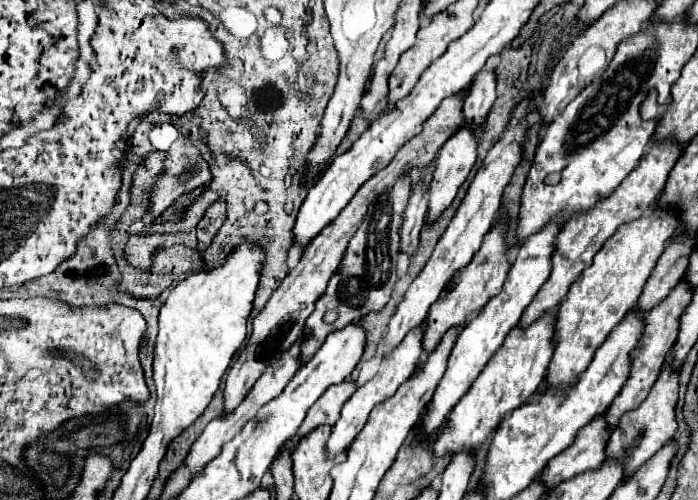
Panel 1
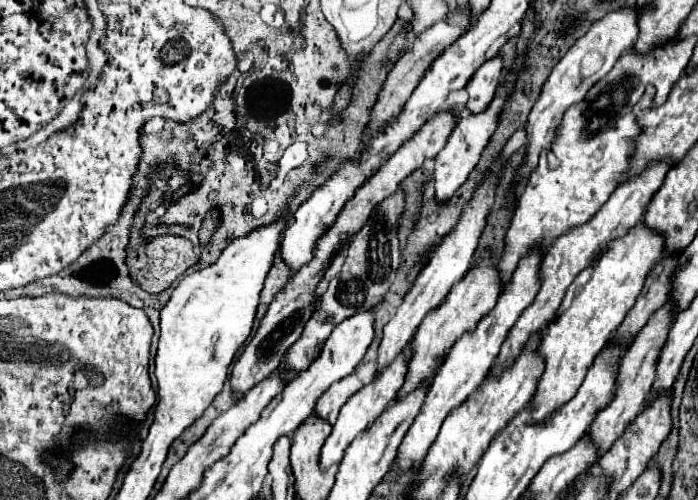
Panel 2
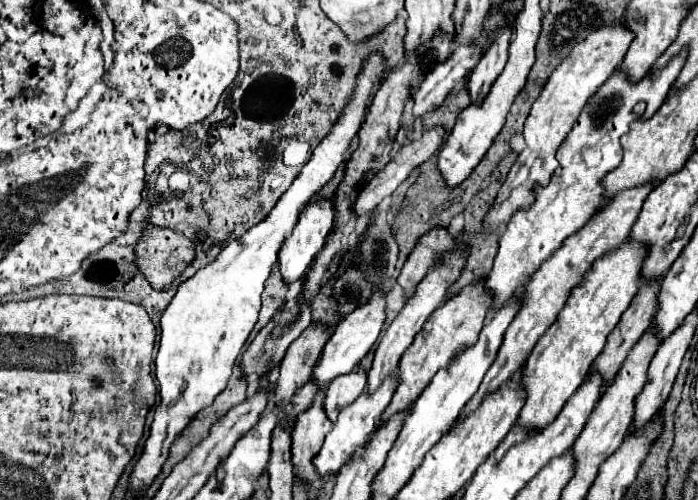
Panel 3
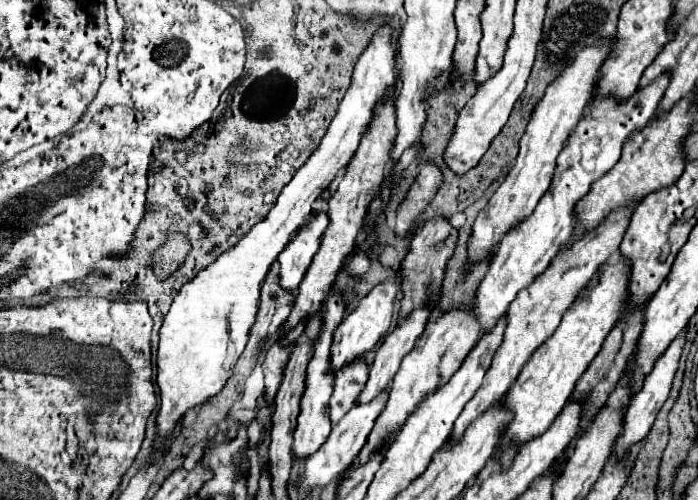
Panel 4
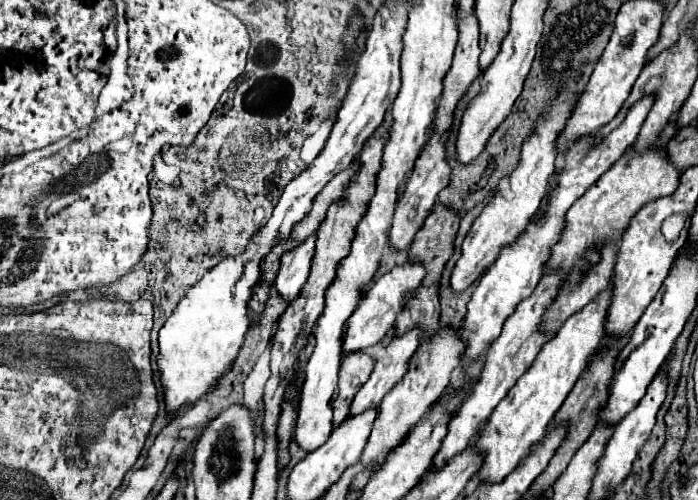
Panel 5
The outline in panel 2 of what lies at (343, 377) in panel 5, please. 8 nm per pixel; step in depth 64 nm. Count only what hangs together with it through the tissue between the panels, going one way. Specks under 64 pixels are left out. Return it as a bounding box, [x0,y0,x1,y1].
[316,372,362,424]

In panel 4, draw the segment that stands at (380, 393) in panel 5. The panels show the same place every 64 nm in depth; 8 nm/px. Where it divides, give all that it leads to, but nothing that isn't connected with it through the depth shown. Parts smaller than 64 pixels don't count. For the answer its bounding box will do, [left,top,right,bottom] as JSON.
[356,310,430,404]

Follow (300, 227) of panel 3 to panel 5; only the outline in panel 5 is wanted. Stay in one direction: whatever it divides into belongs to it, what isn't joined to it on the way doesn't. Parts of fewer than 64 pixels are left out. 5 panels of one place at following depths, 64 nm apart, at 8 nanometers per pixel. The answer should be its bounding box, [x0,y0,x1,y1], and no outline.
[276,234,316,302]

